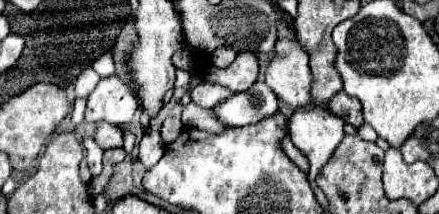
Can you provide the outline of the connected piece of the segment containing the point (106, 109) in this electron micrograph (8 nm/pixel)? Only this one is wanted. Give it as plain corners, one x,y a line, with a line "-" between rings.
104,78
88,96
84,122
106,120
110,124
128,124
140,108
138,100
118,78

